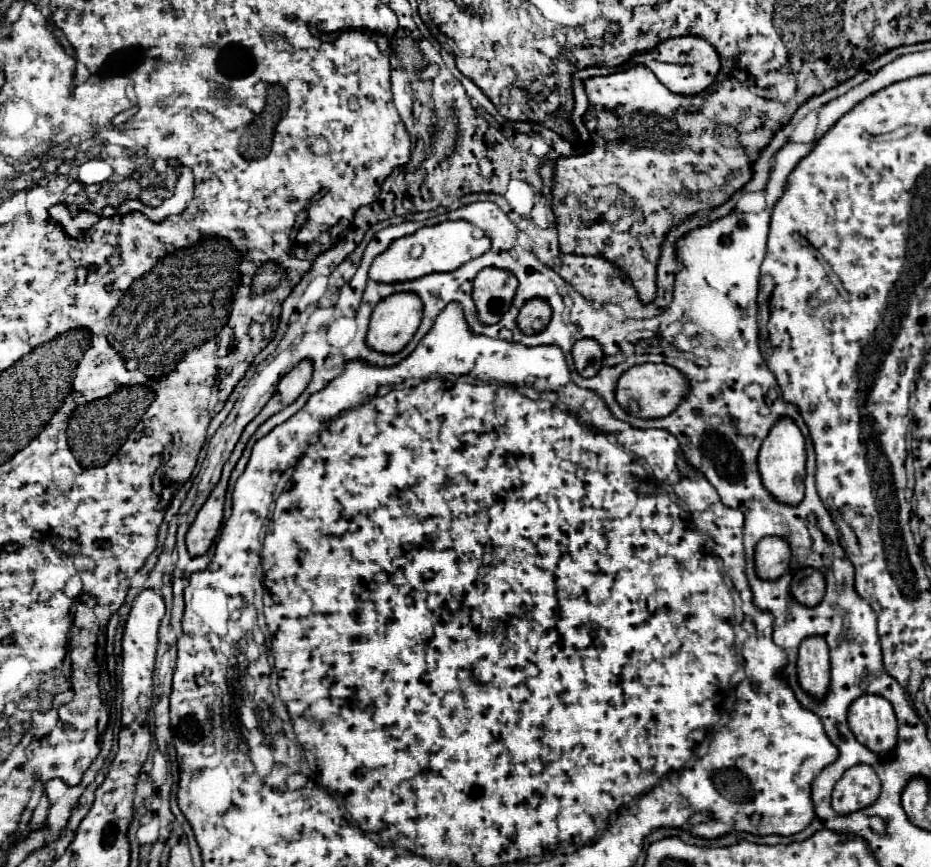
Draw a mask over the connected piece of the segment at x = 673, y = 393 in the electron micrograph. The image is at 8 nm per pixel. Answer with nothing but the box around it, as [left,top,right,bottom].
[615,363,689,419]

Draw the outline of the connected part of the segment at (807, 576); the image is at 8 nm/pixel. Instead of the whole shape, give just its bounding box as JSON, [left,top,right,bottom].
[791,567,825,607]

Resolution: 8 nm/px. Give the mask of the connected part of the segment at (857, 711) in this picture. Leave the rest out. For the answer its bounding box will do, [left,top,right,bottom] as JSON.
[849,693,897,755]

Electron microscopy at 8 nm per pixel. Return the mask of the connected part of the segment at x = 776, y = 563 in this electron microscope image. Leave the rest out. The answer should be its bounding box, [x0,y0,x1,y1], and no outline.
[755,537,791,581]

